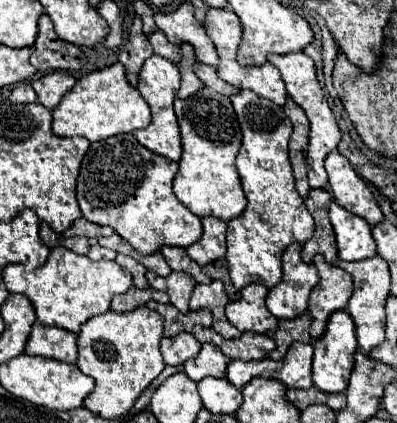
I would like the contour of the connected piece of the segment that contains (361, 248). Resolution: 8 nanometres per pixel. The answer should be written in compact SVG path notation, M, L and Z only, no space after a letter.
M331 202L329 218L337 236L339 260L365 260L377 256L371 226L365 220L345 208L337 208L335 202Z

